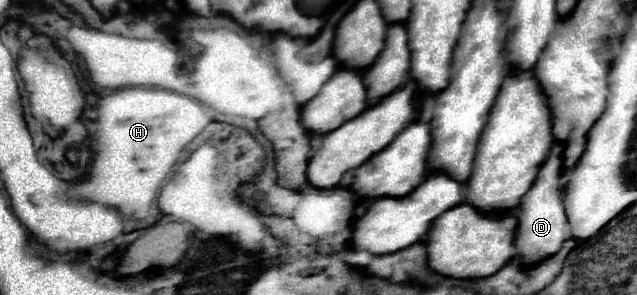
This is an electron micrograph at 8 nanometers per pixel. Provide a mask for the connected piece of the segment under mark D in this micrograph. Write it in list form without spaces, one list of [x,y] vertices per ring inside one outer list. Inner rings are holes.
[[[555,142],[545,164],[541,166],[537,180],[533,182],[533,188],[521,198],[519,208],[515,210],[515,216],[519,218],[517,226],[517,238],[515,246],[521,256],[523,264],[537,264],[545,256],[553,256],[553,252],[559,252],[561,244],[569,238],[569,224],[561,200],[561,174],[563,174],[563,150],[565,146],[561,142]]]

